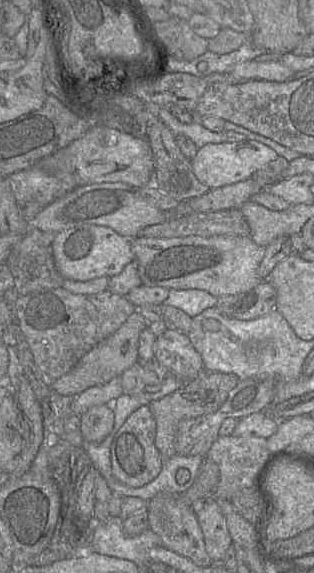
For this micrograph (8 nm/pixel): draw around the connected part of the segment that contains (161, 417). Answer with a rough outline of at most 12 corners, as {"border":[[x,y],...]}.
{"border":[[203,372],[148,404],[155,447],[175,453],[179,422],[217,410],[235,388],[234,374]]}

